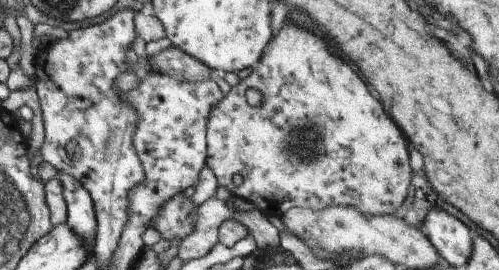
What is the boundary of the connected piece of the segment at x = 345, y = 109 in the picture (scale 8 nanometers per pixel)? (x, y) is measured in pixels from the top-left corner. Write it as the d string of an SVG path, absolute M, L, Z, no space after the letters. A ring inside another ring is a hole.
M286 23L284 27L278 30L276 35L271 37L271 40L265 45L259 60L252 66L252 72L232 87L226 97L220 100L211 110L205 131L205 146L205 166L214 173L217 184L230 190L234 197L238 196L250 202L254 209L267 217L280 217L287 209L293 207L323 210L330 206L350 206L366 217L396 214L400 212L400 203L404 201L404 197L408 193L408 185L410 185L410 163L408 163L408 153L406 153L406 145L404 145L404 137L402 137L400 129L382 111L380 103L374 97L370 97L366 85L352 71L352 67L348 67L348 63L338 59L322 37L318 37L318 35L298 27L294 23ZM248 87L254 87L263 94L264 100L259 106L250 107L246 104L244 91ZM234 175L240 175L240 179L242 179L242 183L238 187L232 184Z

